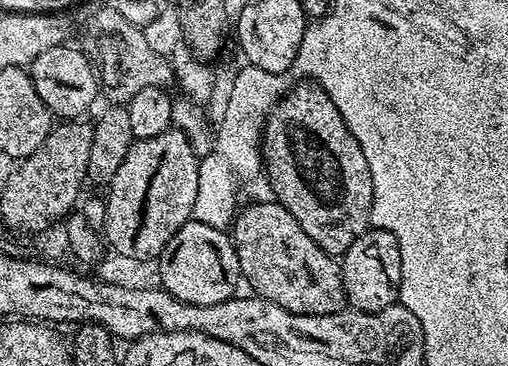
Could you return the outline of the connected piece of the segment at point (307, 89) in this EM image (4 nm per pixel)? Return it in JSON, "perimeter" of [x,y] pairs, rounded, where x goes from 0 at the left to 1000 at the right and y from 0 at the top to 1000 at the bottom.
{"perimeter":[[[618,224],[575,227],[567,238],[565,254],[553,262],[526,309],[526,328],[514,352],[514,393],[516,383],[518,437],[514,434],[514,448],[522,462],[522,481],[526,470],[526,492],[533,500],[535,519],[541,522],[539,544],[553,563],[561,563],[561,574],[569,574],[569,585],[577,585],[577,596],[585,596],[593,628],[600,628],[600,639],[608,639],[608,650],[616,650],[616,661],[624,661],[624,672],[632,672],[632,683],[640,683],[650,699],[661,705],[675,702],[687,683],[687,672],[695,672],[695,661],[703,661],[707,642],[722,631],[726,620],[730,555],[734,552],[734,475],[726,475],[726,443],[719,443],[719,421],[711,421],[711,399],[703,388],[703,377],[695,377],[679,322],[671,322],[671,301],[663,301],[663,290],[656,290],[656,268],[648,268],[648,257],[640,257],[640,246]]]}

